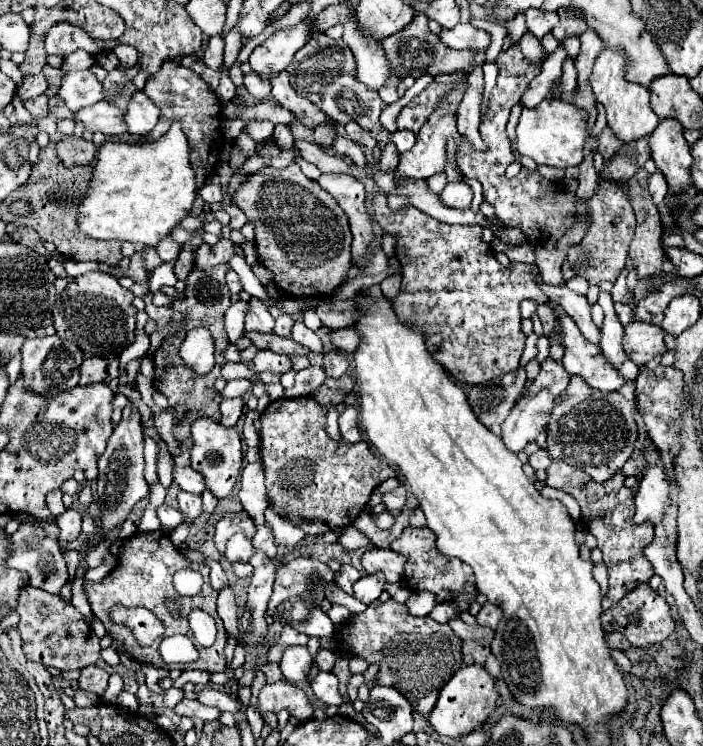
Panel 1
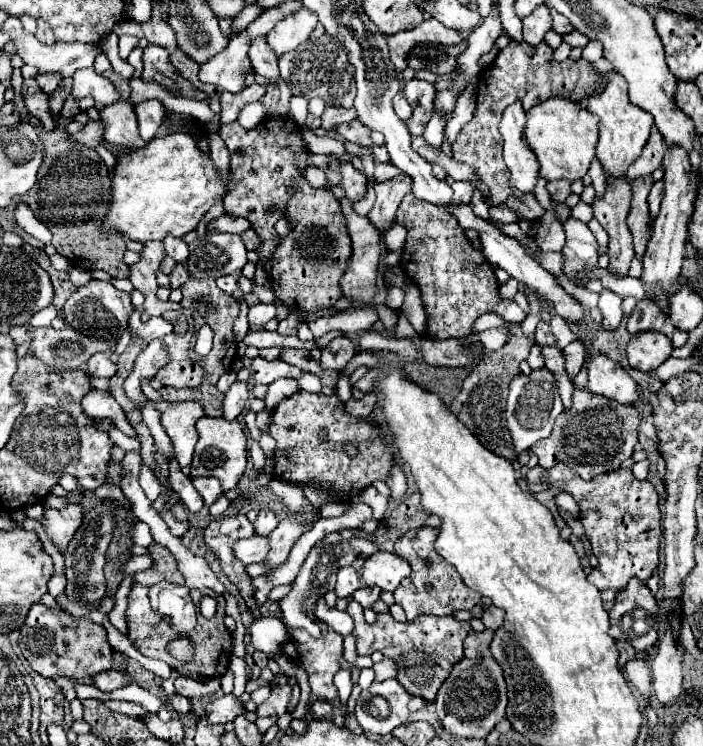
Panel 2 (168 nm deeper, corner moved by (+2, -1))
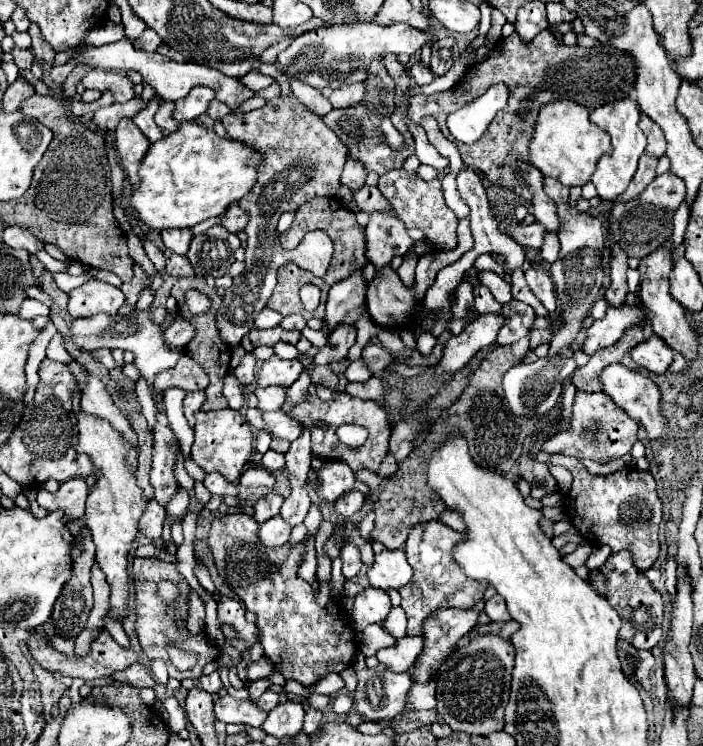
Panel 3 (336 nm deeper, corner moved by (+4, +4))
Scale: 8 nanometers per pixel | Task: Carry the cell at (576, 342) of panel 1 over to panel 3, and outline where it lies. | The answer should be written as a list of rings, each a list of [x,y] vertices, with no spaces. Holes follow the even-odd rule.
[[[611,364],[607,370],[601,372],[601,382],[603,382],[603,392],[615,400],[619,408],[623,408],[637,424],[641,424],[647,430],[649,440],[661,440],[667,436],[667,422],[661,414],[661,392],[659,388],[643,374],[633,372],[625,368],[623,364]]]

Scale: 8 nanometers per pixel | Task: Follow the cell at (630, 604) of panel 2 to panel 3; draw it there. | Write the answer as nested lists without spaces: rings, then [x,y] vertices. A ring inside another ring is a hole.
[[[623,550],[617,554],[611,554],[607,562],[597,568],[607,580],[607,600],[611,606],[619,612],[623,620],[623,628],[619,630],[619,638],[633,644],[637,650],[653,650],[657,642],[661,640],[661,628],[663,628],[663,598],[661,594],[651,586],[649,578],[633,564],[631,552]]]

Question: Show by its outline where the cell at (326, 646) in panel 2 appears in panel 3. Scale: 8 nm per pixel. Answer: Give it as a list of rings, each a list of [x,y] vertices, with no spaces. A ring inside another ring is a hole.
[[[243,512],[227,514],[223,518],[213,520],[213,526],[209,532],[209,546],[213,550],[219,576],[225,578],[225,582],[235,590],[235,594],[245,604],[245,608],[257,614],[257,628],[261,632],[263,656],[271,660],[273,668],[281,672],[285,680],[297,680],[303,686],[315,684],[329,672],[337,672],[337,674],[343,672],[345,668],[349,668],[357,652],[355,632],[349,624],[347,612],[341,608],[341,604],[335,604],[331,594],[333,584],[329,580],[327,582],[317,580],[317,588],[315,588],[297,576],[299,564],[305,554],[307,538],[299,542],[297,546],[285,544],[279,548],[263,548],[257,538],[257,532],[259,532],[259,524],[255,522],[253,516]]]

